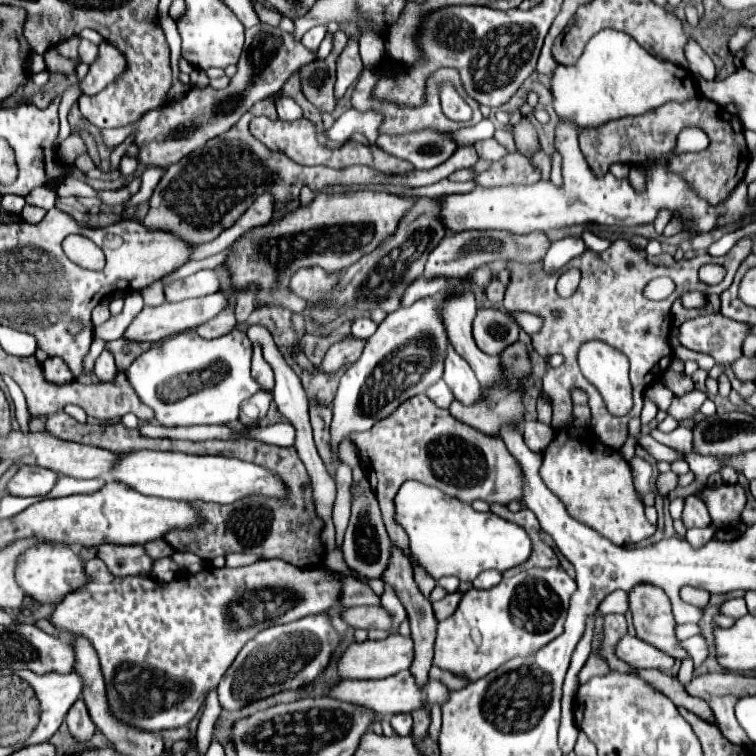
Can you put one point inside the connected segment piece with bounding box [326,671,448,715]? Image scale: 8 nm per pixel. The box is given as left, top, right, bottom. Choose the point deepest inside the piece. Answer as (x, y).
(398, 694)

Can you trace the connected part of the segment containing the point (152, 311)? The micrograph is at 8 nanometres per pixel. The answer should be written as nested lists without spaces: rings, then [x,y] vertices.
[[[212,293],[208,297],[198,297],[198,299],[188,299],[188,301],[180,301],[180,303],[162,303],[158,307],[144,307],[134,321],[128,325],[128,329],[124,331],[124,339],[128,341],[148,341],[148,343],[156,343],[164,337],[188,331],[188,329],[196,329],[198,325],[210,321],[212,317],[216,317],[224,307],[228,305],[228,299],[222,293]]]

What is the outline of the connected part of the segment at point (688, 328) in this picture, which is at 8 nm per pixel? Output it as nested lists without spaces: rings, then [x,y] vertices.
[[[722,313],[702,315],[680,325],[680,343],[690,351],[714,357],[718,365],[740,359],[742,343],[748,335],[748,323],[732,321]]]

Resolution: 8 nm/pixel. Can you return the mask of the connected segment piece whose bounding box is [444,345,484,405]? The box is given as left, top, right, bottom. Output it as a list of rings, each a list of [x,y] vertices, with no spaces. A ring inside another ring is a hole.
[[[448,345],[448,353],[446,353],[444,381],[460,403],[476,405],[476,403],[484,401],[484,391],[480,389],[476,375],[472,373],[470,365],[460,355],[456,355],[452,345]]]

